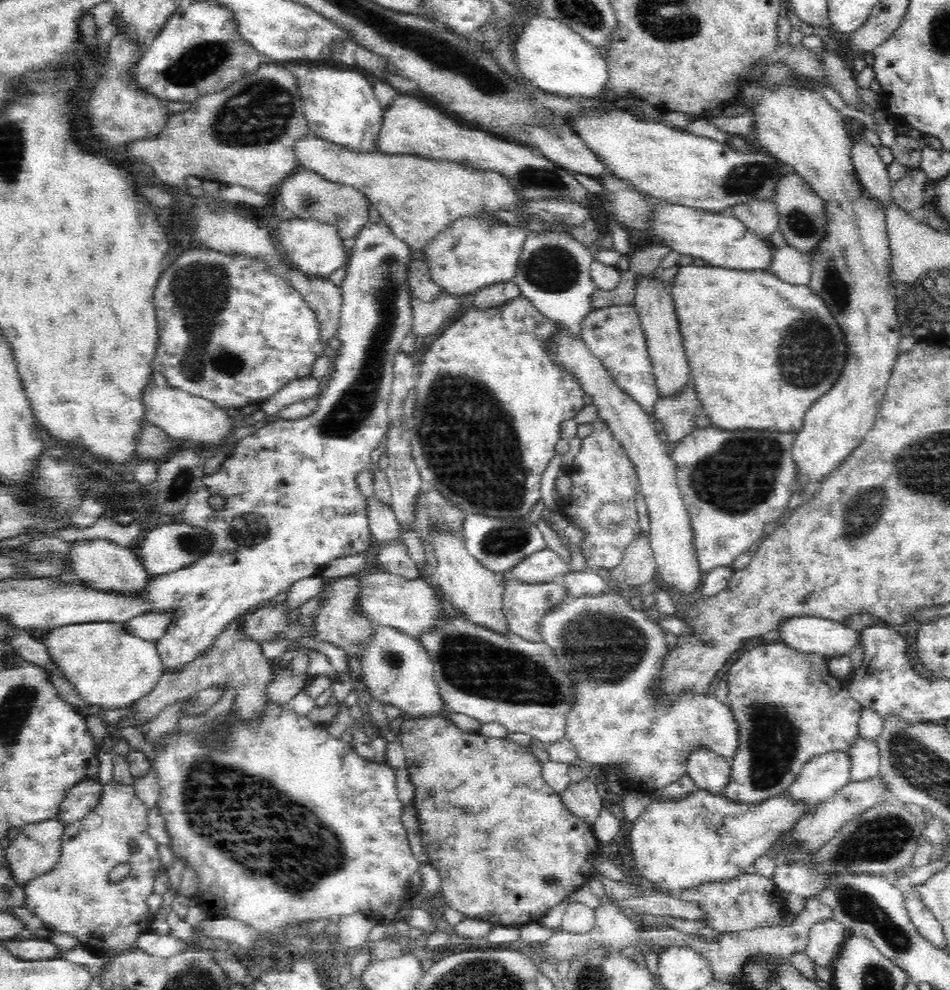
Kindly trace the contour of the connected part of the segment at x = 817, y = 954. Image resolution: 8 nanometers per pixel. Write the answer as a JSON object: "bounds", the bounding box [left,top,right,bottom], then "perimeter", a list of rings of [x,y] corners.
{"bounds":[804,918,846,968],"perimeter":[[[833,918],[820,920],[809,930],[809,943],[804,950],[814,965],[831,968],[844,940],[846,928]]]}

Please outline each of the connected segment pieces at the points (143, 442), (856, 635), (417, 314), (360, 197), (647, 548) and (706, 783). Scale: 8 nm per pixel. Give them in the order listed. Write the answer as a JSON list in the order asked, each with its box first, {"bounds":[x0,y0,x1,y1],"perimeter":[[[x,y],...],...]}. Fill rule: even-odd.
[{"bounds":[136,421,177,462],"perimeter":[[[144,421],[137,436],[136,448],[136,457],[140,458],[140,460],[158,460],[163,462],[177,447],[172,445],[171,437],[161,428]]]},{"bounds":[778,616,862,657],"perimeter":[[[814,616],[786,620],[778,632],[782,643],[794,650],[827,657],[850,654],[862,640],[861,632],[841,622]]]},{"bounds":[410,293,460,336],"perimeter":[[[442,293],[433,301],[412,298],[410,306],[413,314],[411,332],[416,336],[428,336],[434,334],[444,324],[444,320],[448,320],[460,308],[460,298]]]},{"bounds":[279,169,370,238],"perimeter":[[[301,169],[286,178],[279,189],[279,204],[284,204],[294,217],[308,220],[314,219],[331,224],[338,229],[340,238],[356,238],[363,226],[368,223],[368,207],[370,202],[365,194],[358,192],[356,187],[340,185],[324,180],[313,170]]]},{"bounds":[610,533,658,587],"perimeter":[[[643,533],[626,550],[620,564],[610,571],[610,578],[630,587],[655,581],[657,577],[658,572],[654,552],[649,538],[646,538]]]},{"bounds":[687,746,731,795],"perimeter":[[[703,746],[692,751],[687,761],[687,775],[698,788],[720,795],[729,783],[731,764]]]}]

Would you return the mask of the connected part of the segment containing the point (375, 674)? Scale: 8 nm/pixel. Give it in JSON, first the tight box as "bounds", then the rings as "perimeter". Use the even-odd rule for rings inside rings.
{"bounds":[359,626,447,717],"perimeter":[[[379,626],[365,644],[359,658],[361,681],[374,700],[393,704],[414,717],[447,714],[433,679],[433,664],[419,639],[397,629]]]}

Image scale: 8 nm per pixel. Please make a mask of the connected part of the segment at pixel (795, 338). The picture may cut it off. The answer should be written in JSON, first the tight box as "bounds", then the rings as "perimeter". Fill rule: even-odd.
{"bounds":[669,265,846,433],"perimeter":[[[712,265],[680,266],[678,276],[674,278],[674,282],[669,286],[671,299],[675,304],[679,329],[682,333],[685,353],[691,368],[690,372],[695,386],[695,393],[702,405],[703,413],[708,416],[711,422],[711,426],[728,431],[754,428],[754,430],[797,433],[802,428],[805,412],[814,404],[814,401],[824,396],[832,388],[846,364],[846,339],[834,315],[826,306],[825,300],[822,300],[809,285],[796,286],[795,284],[783,282],[767,270],[736,270]]]}

